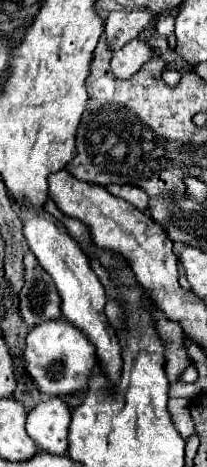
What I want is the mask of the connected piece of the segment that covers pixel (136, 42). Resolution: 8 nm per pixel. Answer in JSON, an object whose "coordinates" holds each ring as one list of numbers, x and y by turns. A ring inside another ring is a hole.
{"coordinates":[[133,39,111,55,111,71,119,79,133,77,149,59,149,45,143,39]]}

